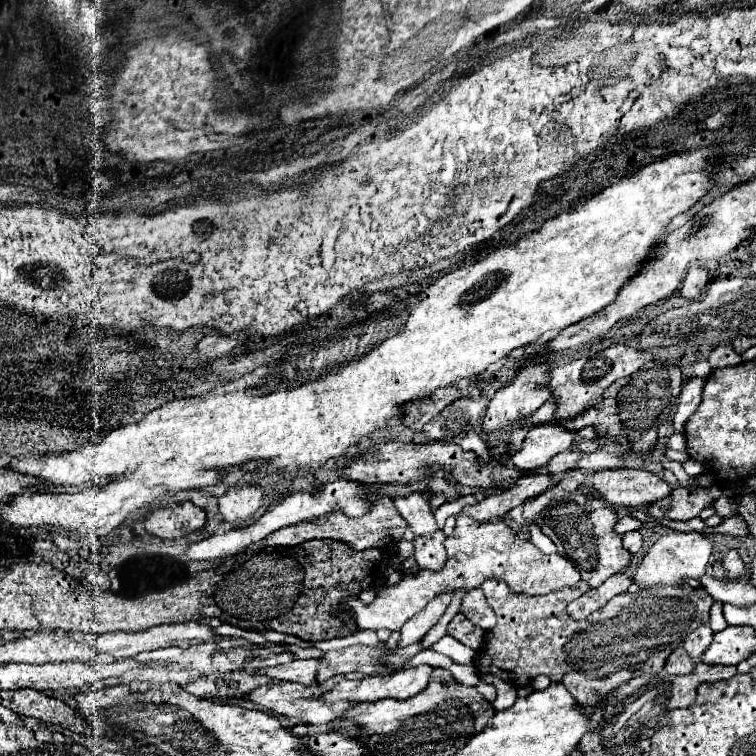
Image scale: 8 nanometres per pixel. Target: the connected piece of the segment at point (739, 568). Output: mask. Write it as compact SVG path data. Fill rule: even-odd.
M728 551L728 553L724 555L722 565L724 565L724 569L726 569L726 573L728 573L730 579L740 579L740 577L744 577L744 573L746 573L746 567L744 567L738 551Z

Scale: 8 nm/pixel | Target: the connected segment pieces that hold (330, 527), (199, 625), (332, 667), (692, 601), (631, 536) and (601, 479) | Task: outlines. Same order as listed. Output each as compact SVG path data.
M368 487L370 495L370 503L372 503L372 509L358 517L358 519L350 519L346 517L342 511L334 511L334 513L326 513L326 517L314 517L314 521L302 521L298 525L288 525L286 529L278 529L274 531L270 537L266 537L266 543L268 545L276 545L276 547L294 547L294 545L300 545L308 539L334 539L334 541L342 541L342 543L348 543L352 549L356 551L362 551L362 549L370 549L370 547L378 547L378 549L384 549L392 543L398 543L406 531L406 521L402 519L402 515L396 511L394 503L390 497L386 495L376 495L376 489L374 487Z
M186 621L186 623L168 623L168 625L158 625L158 627L150 627L146 631L134 631L134 633L106 633L106 635L92 635L92 645L100 651L100 653L110 653L116 659L130 659L136 657L142 651L156 651L162 647L188 647L190 641L202 641L202 643L210 643L216 639L218 633L214 633L206 623L202 621Z
M422 641L410 647L396 645L394 649L382 649L382 647L368 647L368 645L352 645L338 651L326 651L320 659L318 667L318 683L324 683L326 679L334 675L346 675L352 671L372 675L380 667L388 667L392 671L402 669L406 661L410 661L416 653L424 651L426 647Z
M581 580L575 588L565 587L550 595L530 597L526 593L510 593L510 587L504 581L484 581L482 591L498 621L496 627L484 635L484 645L476 651L474 663L478 673L500 677L514 687L530 685L534 677L548 675L552 683L562 683L572 693L572 697L576 697L578 705L588 707L594 705L598 697L612 693L620 683L630 681L632 677L642 673L660 673L666 665L666 657L682 645L684 637L708 621L710 607L714 603L714 599L704 589L694 589L690 585L640 589L638 593L616 595L610 603L586 619L572 619L566 611L566 605L590 589L587 582Z
M630 531L624 535L624 549L628 549L632 555L638 555L642 549L642 535L638 531Z
M576 469L568 471L566 477L574 477L580 487L594 487L598 497L610 501L614 507L650 505L674 491L674 487L670 487L658 475L642 469L598 471L592 477L584 477L584 471Z

